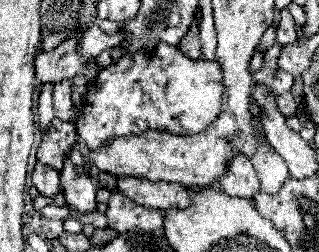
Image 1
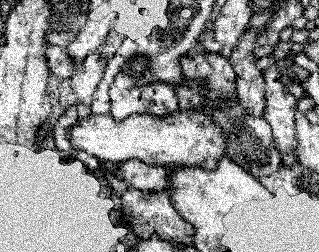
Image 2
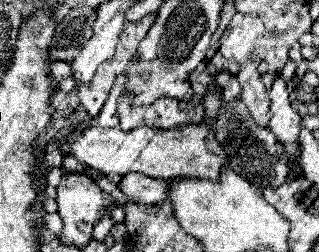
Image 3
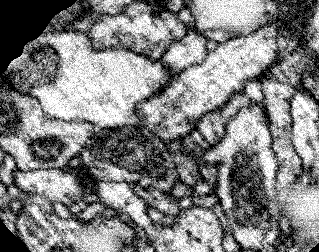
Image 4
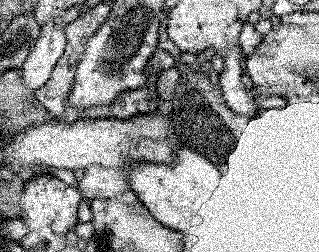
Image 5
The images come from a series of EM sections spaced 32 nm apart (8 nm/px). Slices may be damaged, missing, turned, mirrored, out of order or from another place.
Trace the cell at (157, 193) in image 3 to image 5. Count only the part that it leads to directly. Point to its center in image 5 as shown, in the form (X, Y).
(98, 183)

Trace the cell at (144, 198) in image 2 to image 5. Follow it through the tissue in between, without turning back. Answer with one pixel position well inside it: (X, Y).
(124, 226)

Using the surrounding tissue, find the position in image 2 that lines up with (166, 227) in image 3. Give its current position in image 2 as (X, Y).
(160, 213)

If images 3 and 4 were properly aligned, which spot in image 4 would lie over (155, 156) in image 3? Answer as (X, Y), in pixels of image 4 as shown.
(193, 88)

